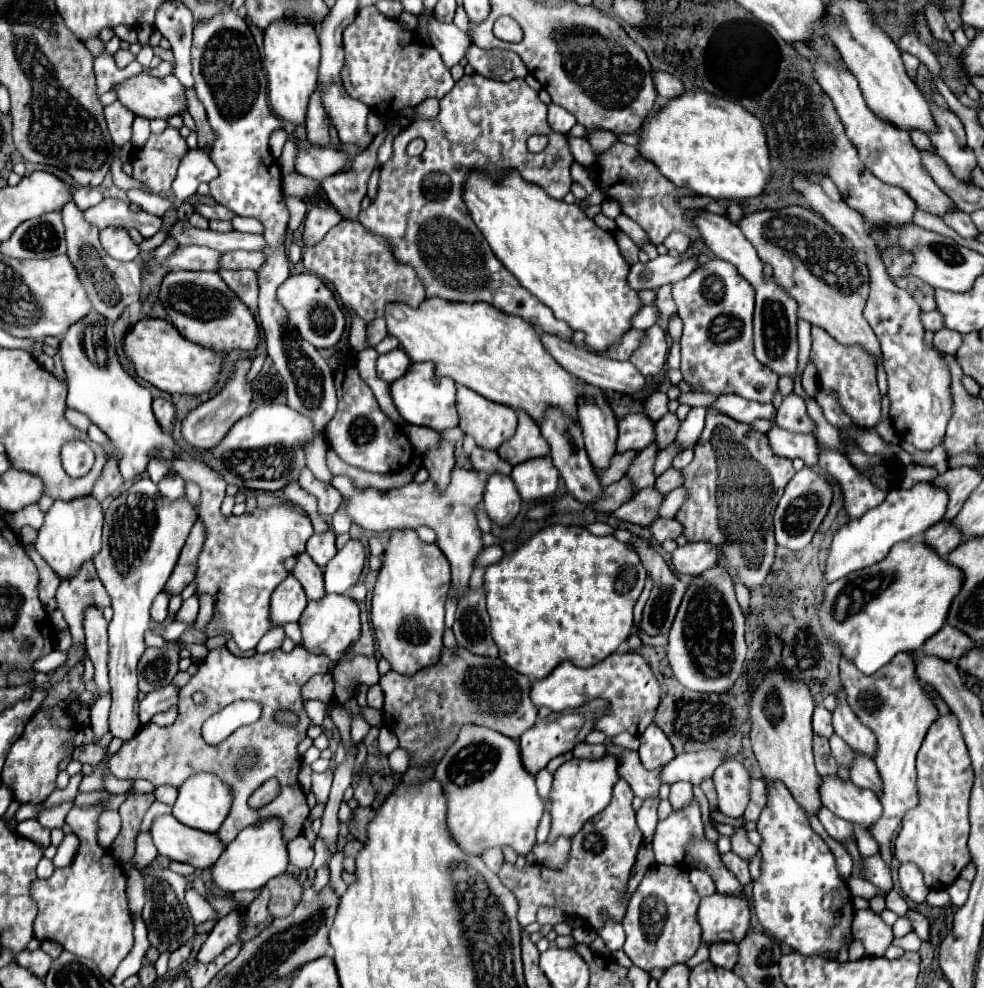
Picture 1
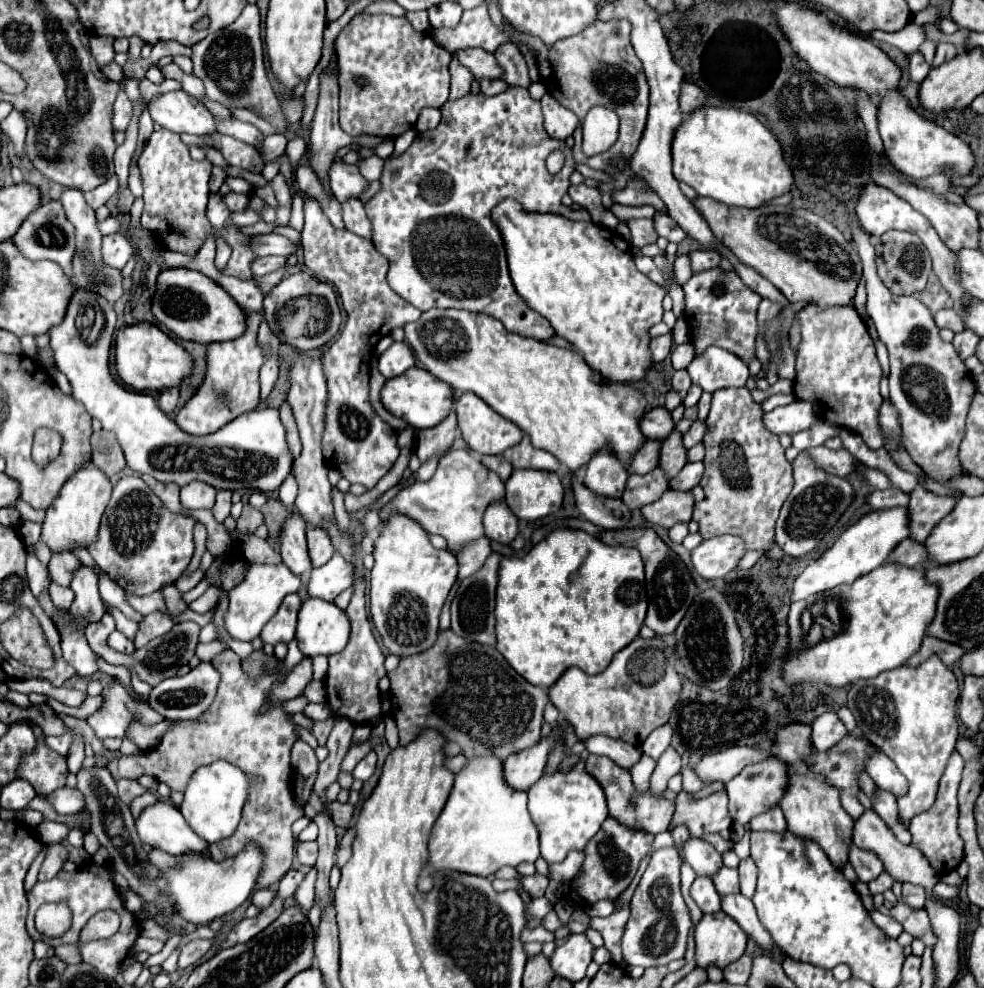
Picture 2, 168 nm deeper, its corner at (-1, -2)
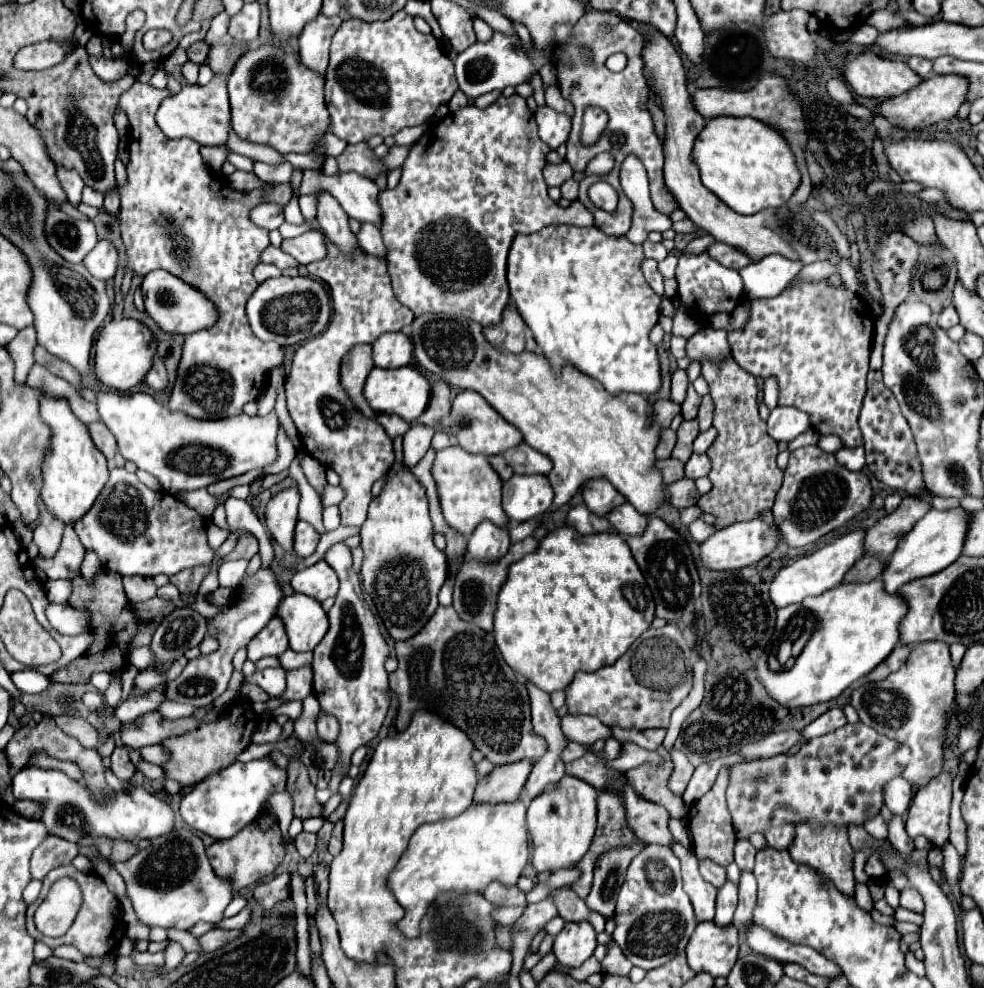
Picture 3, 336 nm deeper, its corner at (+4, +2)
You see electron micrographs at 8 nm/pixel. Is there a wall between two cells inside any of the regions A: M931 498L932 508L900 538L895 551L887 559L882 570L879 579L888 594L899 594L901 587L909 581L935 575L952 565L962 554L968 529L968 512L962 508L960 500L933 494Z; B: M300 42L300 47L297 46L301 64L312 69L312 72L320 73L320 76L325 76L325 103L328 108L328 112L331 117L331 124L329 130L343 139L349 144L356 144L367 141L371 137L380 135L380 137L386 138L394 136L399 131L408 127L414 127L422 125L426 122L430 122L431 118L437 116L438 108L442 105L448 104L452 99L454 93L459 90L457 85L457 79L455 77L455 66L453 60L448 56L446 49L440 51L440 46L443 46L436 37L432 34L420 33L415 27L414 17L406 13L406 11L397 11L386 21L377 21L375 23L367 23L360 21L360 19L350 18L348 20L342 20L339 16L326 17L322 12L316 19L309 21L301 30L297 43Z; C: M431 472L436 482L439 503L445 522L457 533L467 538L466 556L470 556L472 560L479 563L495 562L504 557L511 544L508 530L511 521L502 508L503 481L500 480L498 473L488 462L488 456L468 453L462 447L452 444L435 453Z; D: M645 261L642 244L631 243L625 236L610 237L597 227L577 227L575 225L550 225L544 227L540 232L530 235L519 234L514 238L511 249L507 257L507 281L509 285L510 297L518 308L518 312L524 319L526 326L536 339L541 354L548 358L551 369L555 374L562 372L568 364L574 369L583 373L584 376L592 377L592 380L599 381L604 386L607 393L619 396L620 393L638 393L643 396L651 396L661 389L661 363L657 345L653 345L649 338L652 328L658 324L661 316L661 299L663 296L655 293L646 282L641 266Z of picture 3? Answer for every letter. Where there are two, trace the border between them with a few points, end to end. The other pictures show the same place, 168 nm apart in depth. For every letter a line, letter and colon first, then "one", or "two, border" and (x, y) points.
A: two, border (932, 508), (940, 510), (961, 508)
B: two, border (343, 21), (331, 38), (325, 75)
C: two, border (507, 529), (485, 519), (468, 538)
D: one

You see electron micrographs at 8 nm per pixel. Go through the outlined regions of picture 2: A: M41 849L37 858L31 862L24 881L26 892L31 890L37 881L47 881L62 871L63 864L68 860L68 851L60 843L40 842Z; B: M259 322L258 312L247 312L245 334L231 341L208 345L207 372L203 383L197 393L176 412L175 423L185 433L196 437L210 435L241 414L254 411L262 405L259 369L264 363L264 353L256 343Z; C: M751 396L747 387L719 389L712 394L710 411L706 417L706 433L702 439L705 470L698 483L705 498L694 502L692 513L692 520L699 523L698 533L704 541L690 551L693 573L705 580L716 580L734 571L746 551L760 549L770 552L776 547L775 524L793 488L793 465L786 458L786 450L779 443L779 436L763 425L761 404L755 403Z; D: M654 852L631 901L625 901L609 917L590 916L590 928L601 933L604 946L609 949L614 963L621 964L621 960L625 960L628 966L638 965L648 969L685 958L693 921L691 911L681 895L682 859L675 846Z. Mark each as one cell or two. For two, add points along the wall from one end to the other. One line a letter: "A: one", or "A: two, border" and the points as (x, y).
A: two, border (48, 844), (44, 858), (37, 871), (38, 880)
B: one
C: two, border (704, 540), (720, 534), (734, 534), (740, 537), (746, 550)
D: two, border (630, 902), (629, 915), (620, 937), (622, 959)

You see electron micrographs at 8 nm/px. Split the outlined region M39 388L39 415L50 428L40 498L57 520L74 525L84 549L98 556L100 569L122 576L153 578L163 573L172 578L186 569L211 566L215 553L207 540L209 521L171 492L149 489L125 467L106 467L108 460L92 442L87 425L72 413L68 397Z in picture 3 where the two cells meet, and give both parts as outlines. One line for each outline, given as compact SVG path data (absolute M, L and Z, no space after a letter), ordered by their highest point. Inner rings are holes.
M39 387L41 421L50 428L46 456L42 460L40 498L49 512L64 524L78 521L90 510L109 479L110 466L103 453L92 442L86 424L72 413L68 397L52 395Z
M125 467L109 470L109 479L100 491L92 507L78 521L73 522L76 536L84 549L96 553L100 560L100 569L120 573L122 576L141 576L153 578L163 573L172 576L186 569L199 566L211 566L214 550L207 540L207 524L198 512L188 507L183 500L177 499L171 492L149 489Z

